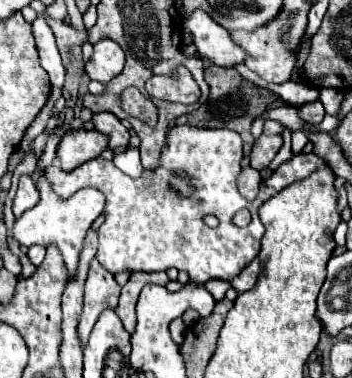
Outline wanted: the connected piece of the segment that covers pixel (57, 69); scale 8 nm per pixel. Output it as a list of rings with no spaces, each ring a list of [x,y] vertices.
[[[38,16],[32,22],[32,28],[34,28],[34,38],[36,38],[38,52],[40,52],[42,68],[48,72],[52,86],[62,88],[66,68],[62,66],[62,58],[60,58],[60,52],[58,52],[58,46],[56,46],[56,38],[54,38],[50,26],[46,24],[44,16]]]

